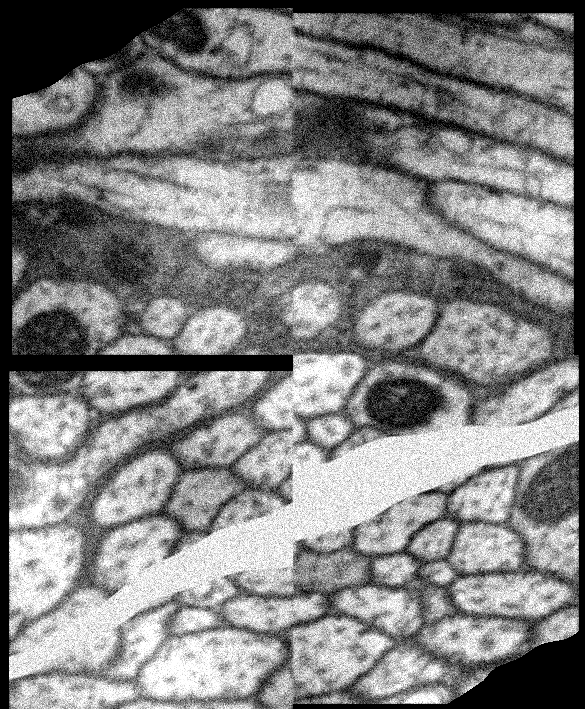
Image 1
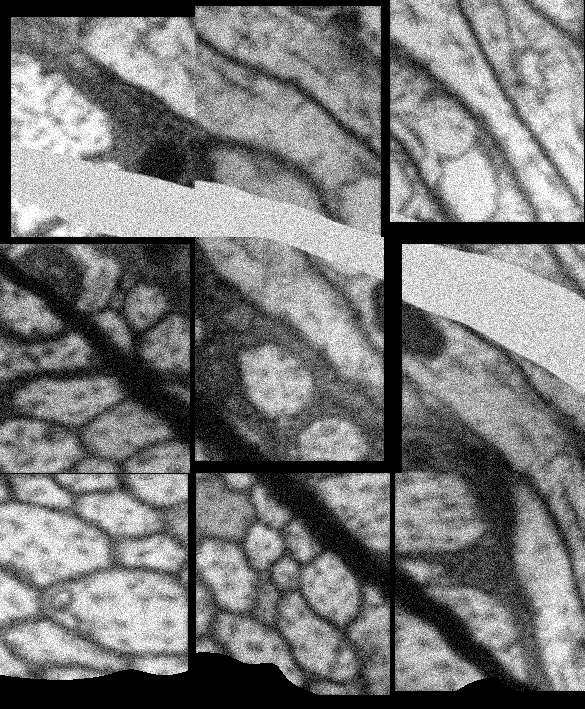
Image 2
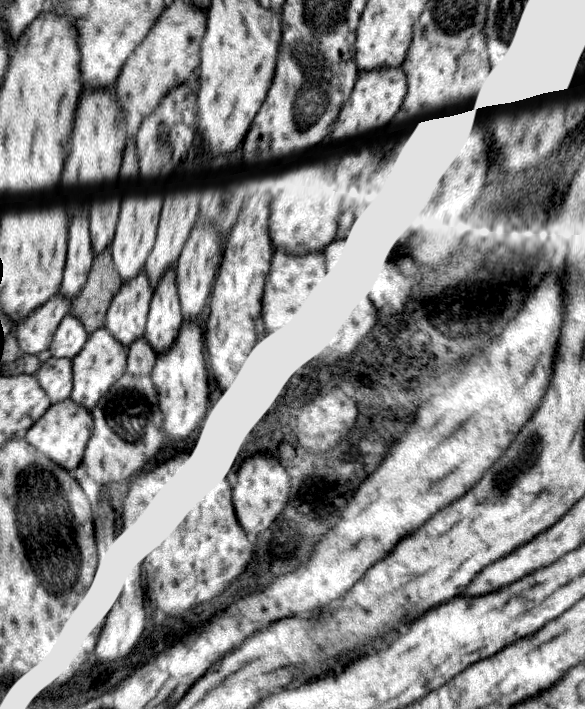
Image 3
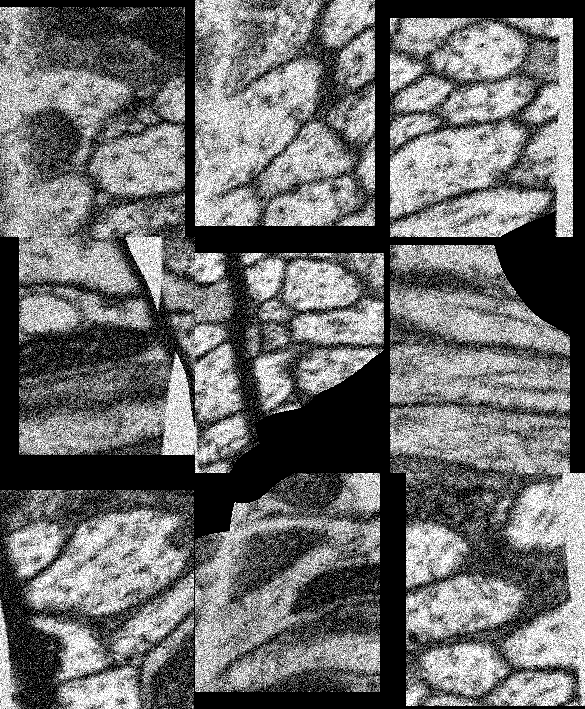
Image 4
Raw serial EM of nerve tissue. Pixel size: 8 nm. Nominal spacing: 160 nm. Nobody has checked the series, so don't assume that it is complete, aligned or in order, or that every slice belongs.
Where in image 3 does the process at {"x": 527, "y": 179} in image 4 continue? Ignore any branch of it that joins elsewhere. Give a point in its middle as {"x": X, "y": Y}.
{"x": 29, "y": 268}

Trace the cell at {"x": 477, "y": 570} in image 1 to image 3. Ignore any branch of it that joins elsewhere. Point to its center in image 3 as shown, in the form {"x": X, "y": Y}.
{"x": 10, "y": 404}

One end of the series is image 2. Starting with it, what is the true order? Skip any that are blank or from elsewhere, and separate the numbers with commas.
2, 1, 4, 3

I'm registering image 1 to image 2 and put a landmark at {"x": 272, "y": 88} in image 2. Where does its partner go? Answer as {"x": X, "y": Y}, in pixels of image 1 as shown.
{"x": 138, "y": 153}

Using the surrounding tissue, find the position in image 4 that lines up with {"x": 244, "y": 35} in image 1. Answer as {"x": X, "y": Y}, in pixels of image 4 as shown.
{"x": 371, "y": 477}

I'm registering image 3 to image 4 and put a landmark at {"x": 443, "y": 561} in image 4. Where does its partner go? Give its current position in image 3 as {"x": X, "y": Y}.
{"x": 288, "y": 287}

